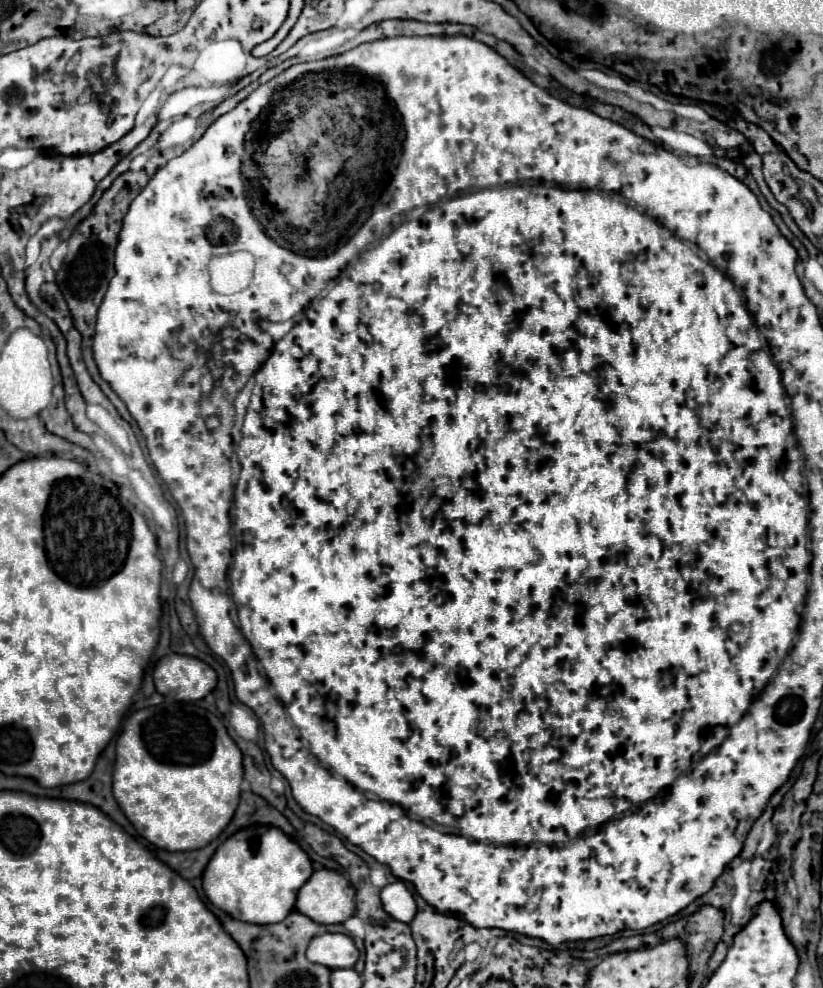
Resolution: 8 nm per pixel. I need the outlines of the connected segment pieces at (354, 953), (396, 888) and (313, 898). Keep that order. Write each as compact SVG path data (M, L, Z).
M326 932L312 938L306 956L310 962L324 964L334 970L334 968L354 968L360 952L350 936Z
M394 882L394 884L388 884L382 888L382 904L384 904L384 910L400 920L400 922L412 922L414 914L416 914L416 902L412 898L412 894L408 892L408 888L404 886L404 882Z
M316 870L300 888L296 910L318 924L340 924L354 916L354 886L336 870Z

